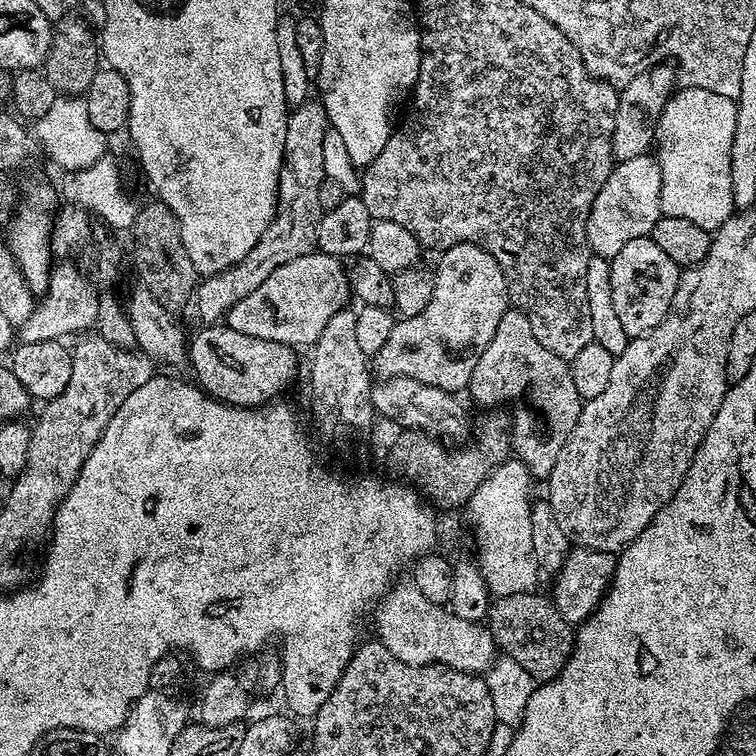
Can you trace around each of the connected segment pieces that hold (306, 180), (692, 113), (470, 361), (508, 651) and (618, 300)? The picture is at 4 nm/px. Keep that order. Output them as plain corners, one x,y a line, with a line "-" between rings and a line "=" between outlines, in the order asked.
309,98
304,104
289,111
284,165
276,187
276,216
241,264
233,264
231,268
203,277
197,283
194,305
201,325
215,325
223,321
229,310
242,302
246,294
258,290
258,286
262,286
262,282
266,282
266,278
270,278
278,266
286,266
286,262
294,262
294,258
302,258
317,251
318,222
322,215
318,204
318,188
325,179
322,138
326,138
329,127
328,115
319,99
=
683,87
673,93
656,126
656,161
662,174
661,215
685,218
711,234
732,217
735,125
736,100
701,88
=
449,243
447,247
439,253
440,261
434,267
433,294
425,309
413,317
397,319
382,350
371,357
370,368
377,377
405,376
453,394
459,393
459,388
460,391
467,389
470,374
474,374
478,358
482,358
482,350
490,346
490,338
494,338
494,330
498,330
498,321
509,310
508,283
502,266
498,266
496,259
480,245
=
533,591
493,599
486,617
486,627
495,638
497,649
507,659
518,662
530,678
551,676
559,671
564,656
568,655
569,644
574,641
572,625
558,614
547,595
538,595
=
649,237
634,238
610,260
610,290
614,310
629,338
645,336
666,318
680,285
682,269
667,256

